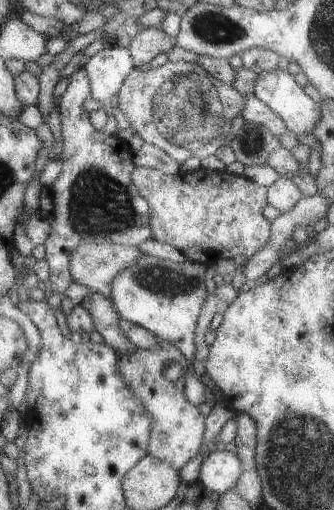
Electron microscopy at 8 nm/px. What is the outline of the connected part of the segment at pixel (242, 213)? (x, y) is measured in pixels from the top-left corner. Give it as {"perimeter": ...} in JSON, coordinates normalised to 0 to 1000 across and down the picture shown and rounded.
{"perimeter":[[[401,327],[389,349],[416,384],[443,398],[440,437],[452,443],[452,469],[515,482],[569,514],[620,525],[710,500],[746,508],[799,478],[808,435],[784,420],[799,404],[799,369],[760,361],[737,347],[620,331],[539,337],[518,345],[473,333]]]}

